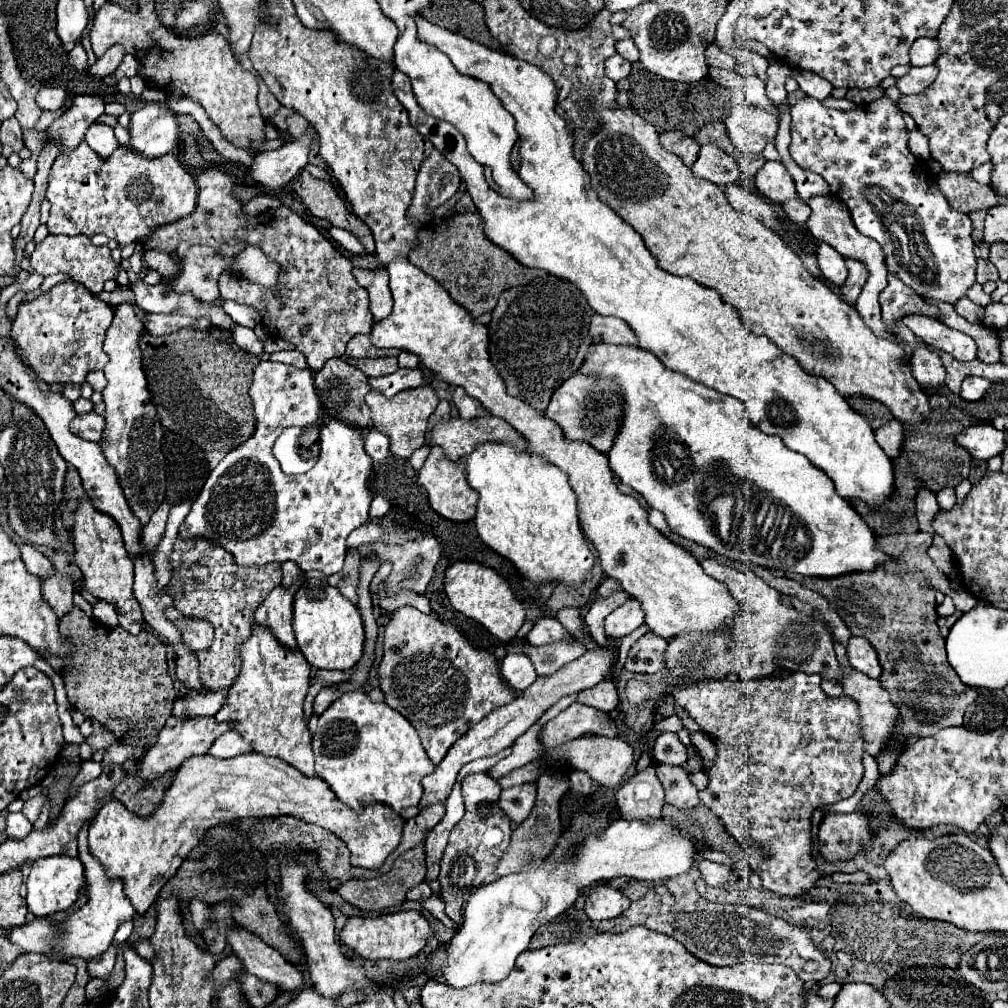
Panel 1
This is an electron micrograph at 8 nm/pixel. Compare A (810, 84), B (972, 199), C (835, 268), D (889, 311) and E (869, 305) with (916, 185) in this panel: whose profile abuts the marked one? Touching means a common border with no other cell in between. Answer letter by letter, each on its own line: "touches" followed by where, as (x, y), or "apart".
A: touches (814, 97)
B: touches (947, 199)
C: apart
D: touches (909, 286)
E: touches (862, 232)

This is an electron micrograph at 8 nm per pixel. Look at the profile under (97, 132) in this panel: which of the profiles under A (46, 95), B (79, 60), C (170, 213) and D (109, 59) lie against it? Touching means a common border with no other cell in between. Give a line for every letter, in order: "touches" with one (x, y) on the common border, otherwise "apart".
A: apart
B: apart
C: touches (98, 153)
D: apart

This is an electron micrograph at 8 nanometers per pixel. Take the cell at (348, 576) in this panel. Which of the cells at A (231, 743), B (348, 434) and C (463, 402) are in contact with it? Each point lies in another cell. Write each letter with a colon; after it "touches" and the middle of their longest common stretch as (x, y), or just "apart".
A: apart
B: touches (342, 565)
C: apart

